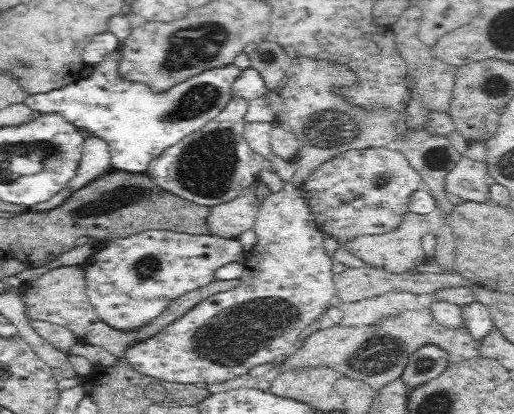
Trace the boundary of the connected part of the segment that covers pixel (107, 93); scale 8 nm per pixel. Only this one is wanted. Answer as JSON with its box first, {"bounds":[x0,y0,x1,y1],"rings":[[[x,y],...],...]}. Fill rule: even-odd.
{"bounds":[24,41,242,174],"rings":[[[119,41],[119,45],[116,46],[115,50],[106,55],[103,61],[94,64],[89,80],[82,78],[75,85],[67,85],[62,89],[55,89],[48,93],[30,94],[29,97],[24,99],[24,104],[33,111],[61,114],[76,128],[87,131],[89,135],[100,137],[103,141],[106,141],[111,153],[114,155],[113,170],[146,174],[151,161],[157,159],[168,147],[179,143],[185,137],[205,127],[233,99],[231,87],[233,87],[235,79],[239,77],[242,70],[235,64],[208,69],[197,76],[180,82],[178,85],[172,86],[169,90],[156,93],[151,90],[149,85],[128,81],[119,73],[119,63],[123,59],[123,47],[123,42]]]}

